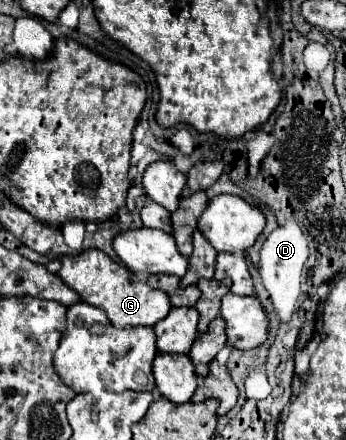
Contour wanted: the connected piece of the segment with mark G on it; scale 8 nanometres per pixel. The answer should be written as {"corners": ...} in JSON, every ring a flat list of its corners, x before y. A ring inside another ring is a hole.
{"corners":[[84,250,78,256,62,256,62,270,58,276,74,288,84,302,102,308,110,322,116,328,126,326,154,326,160,322,172,308,170,298,156,288,150,288,146,282,140,282,134,272,130,272,126,266,114,262,108,254,102,250]]}

